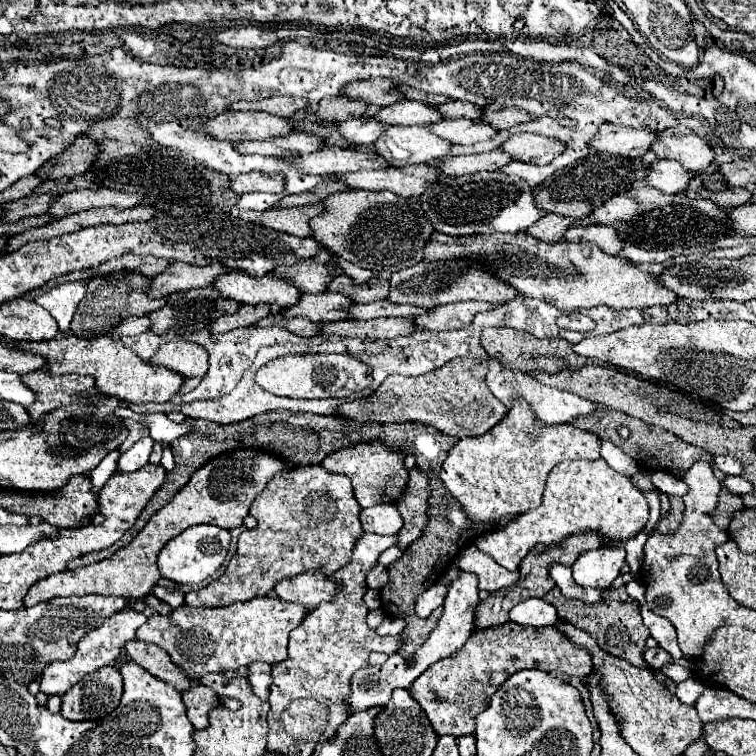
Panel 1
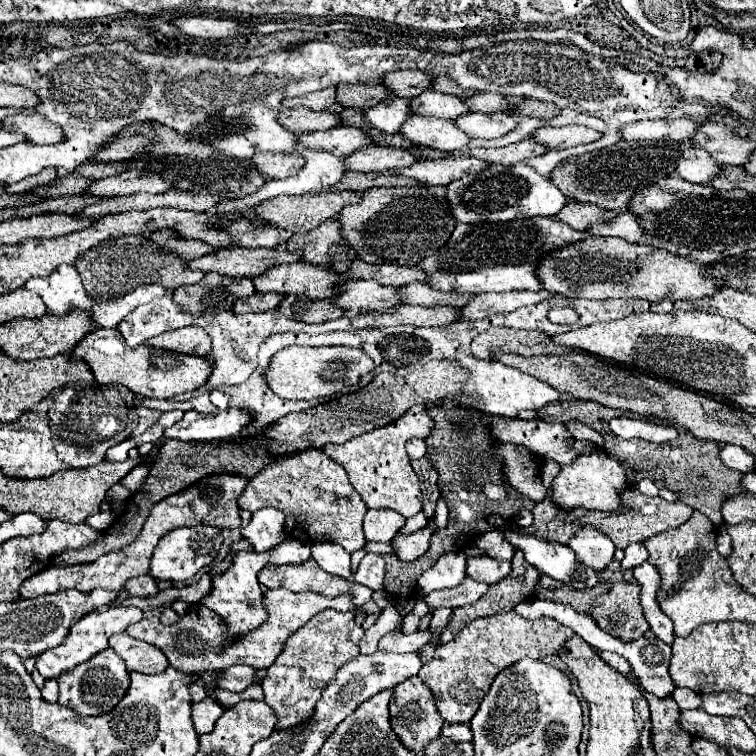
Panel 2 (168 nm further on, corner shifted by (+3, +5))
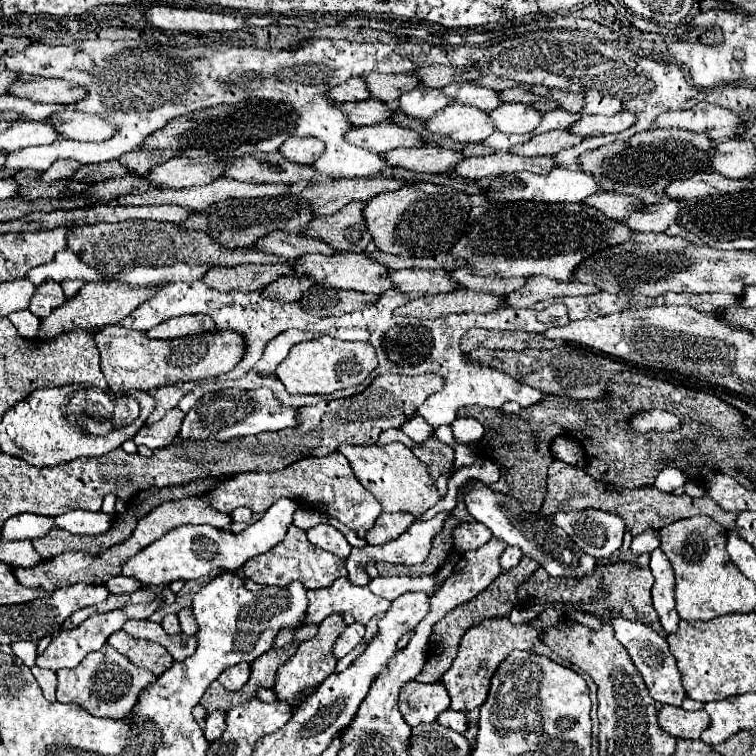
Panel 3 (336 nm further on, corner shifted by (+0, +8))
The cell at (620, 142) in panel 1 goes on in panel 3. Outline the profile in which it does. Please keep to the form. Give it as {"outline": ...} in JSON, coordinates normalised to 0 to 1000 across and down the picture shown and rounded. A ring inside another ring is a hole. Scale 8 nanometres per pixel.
{"outline":[[[929,134],[910,147],[876,149],[865,160],[865,168],[873,171],[894,168],[894,171],[934,176],[939,184],[955,184],[955,181],[974,181],[979,176],[979,163],[981,157],[974,149]]]}

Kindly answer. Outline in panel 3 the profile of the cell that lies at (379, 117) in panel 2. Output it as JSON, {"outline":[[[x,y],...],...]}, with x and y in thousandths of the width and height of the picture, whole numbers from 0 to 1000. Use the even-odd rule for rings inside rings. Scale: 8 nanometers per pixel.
{"outline":[[[553,112],[545,118],[545,123],[534,123],[529,128],[526,144],[542,157],[566,157],[595,136],[598,134],[590,134],[590,126],[585,126],[585,120]]]}

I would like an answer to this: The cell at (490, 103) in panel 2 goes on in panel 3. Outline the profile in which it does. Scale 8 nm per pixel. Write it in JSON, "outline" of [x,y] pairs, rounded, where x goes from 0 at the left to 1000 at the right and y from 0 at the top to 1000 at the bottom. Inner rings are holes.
{"outline":[[[688,112],[664,120],[664,123],[661,123],[661,131],[664,131],[664,136],[712,136],[712,134],[720,134],[717,128],[698,123],[698,120],[696,120],[693,115],[688,115]]]}

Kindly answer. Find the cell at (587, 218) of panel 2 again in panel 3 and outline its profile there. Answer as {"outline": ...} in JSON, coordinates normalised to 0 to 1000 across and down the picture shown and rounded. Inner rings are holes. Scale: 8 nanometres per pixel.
{"outline":[[[791,253],[780,261],[775,261],[772,271],[786,274],[786,276],[796,279],[799,287],[815,290],[815,292],[823,292],[823,290],[833,287],[833,282],[849,276],[849,269],[844,269],[844,261],[820,258],[820,255],[802,255],[802,253]]]}

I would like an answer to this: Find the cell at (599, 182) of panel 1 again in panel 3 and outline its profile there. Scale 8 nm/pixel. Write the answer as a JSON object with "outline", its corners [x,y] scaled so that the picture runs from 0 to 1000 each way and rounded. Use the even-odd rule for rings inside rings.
{"outline":[[[857,171],[767,205],[765,218],[772,229],[783,231],[791,239],[796,253],[839,258],[852,271],[862,271],[878,261],[878,247],[886,239],[937,226],[939,202],[942,189],[934,176],[913,176],[902,171]]]}

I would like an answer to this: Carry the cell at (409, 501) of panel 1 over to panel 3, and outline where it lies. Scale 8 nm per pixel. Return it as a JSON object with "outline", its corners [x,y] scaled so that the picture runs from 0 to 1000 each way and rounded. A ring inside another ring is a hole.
{"outline":[[[574,575],[566,583],[561,583],[556,591],[550,591],[545,599],[566,618],[566,628],[574,639],[582,628],[587,628],[598,620],[601,594],[595,589],[582,586]]]}

